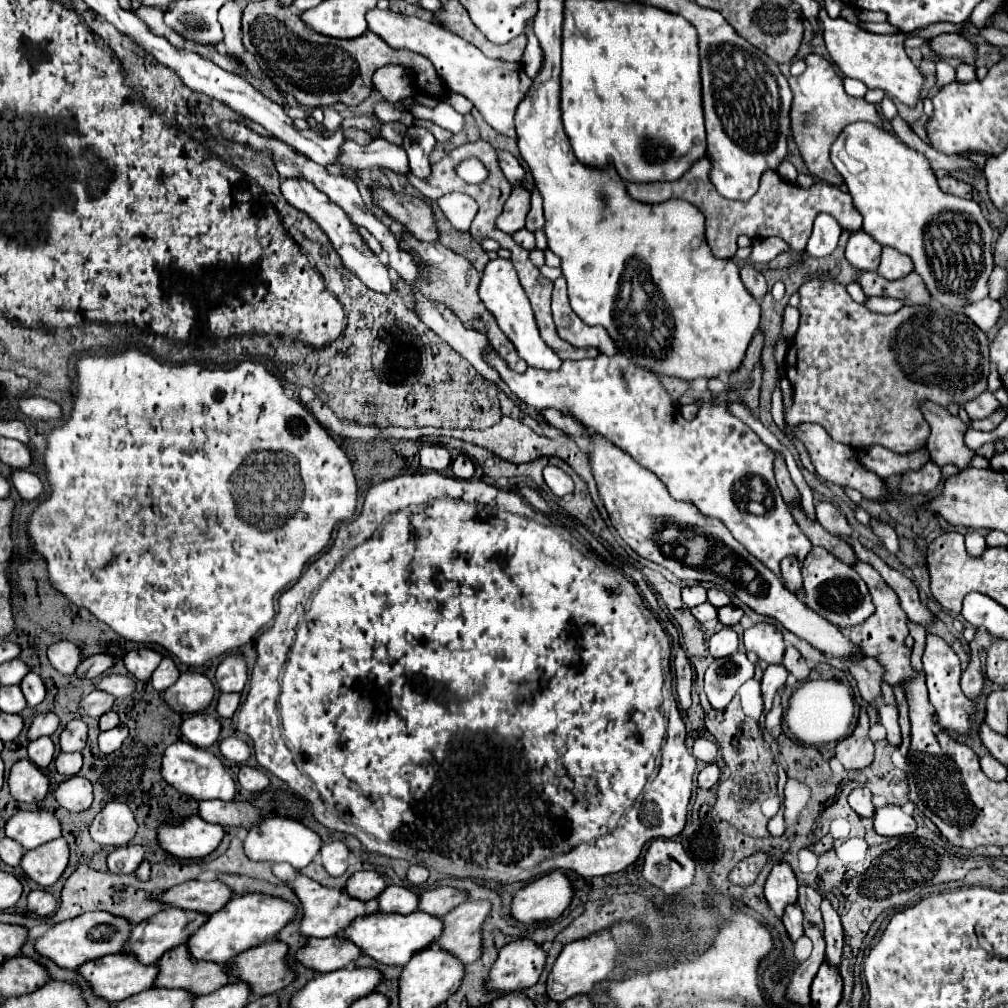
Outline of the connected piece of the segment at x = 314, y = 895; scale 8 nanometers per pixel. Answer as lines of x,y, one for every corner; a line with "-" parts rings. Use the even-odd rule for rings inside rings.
274,863
272,865
272,871
274,875
284,881
300,899
302,903
302,921
300,921
300,929
298,933
302,937
332,937
332,935
338,935
342,933
356,917
364,915
364,913
376,913
378,911
378,903
376,901
358,901
358,899
350,899
348,895
344,895
342,891
336,891
336,889
328,889
324,885
318,885
316,881
308,879
306,875
302,875
300,871
296,871
294,867
290,867
288,863

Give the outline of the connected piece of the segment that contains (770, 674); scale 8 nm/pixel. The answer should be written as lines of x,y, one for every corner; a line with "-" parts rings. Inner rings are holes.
768,665
768,669
764,671
764,679
762,679
762,699
764,699
764,713
760,717
760,725
762,725
762,733
766,741
774,741
774,737
768,733
768,729
764,727
764,717
766,713
772,709
772,701
776,691
786,683
788,671
784,669
784,665

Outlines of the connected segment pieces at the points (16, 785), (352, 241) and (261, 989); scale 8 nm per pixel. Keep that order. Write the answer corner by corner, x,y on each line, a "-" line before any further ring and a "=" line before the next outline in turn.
20,759
12,765
8,777
10,795
20,803
36,803
42,801
48,793
46,775
28,759
=
282,179
280,183
280,191
284,195
284,199
294,205
296,209
304,211
310,219
314,219
322,231
328,235
328,239
332,241
336,253
342,257
344,265
356,273
360,277
362,283
366,283
370,289
378,291
378,293
394,293
394,283
392,283
392,275
390,269
386,265
382,265
378,261
378,257
372,253
372,249
364,243
364,239
360,237
356,225
350,221
350,217
346,215
346,211
342,211
342,207
338,207
336,203
332,203
326,195
322,195
322,191
318,191
314,187
314,183
306,183
306,179
=
266,941
250,951
242,951
236,955
232,963
226,965
226,973
238,981
244,981
252,995
276,995
288,983
292,983
294,975
286,967
288,947
280,941

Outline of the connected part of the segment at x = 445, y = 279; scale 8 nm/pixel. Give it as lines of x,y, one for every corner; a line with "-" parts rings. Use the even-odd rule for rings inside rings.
402,227
402,239
400,245
404,247
404,251
416,251
418,257
422,259
424,267
426,267
426,273
424,273
424,279
420,281
420,291
432,299
440,299
440,303
446,303
446,307
450,307
458,317
460,321
466,325
466,327
472,327
480,333
484,333
490,343
494,345
494,349
498,351
498,355
510,365
510,369
518,371
518,373
524,373
528,369
526,361
518,357
514,345
510,343
510,339
506,339
506,335
502,333
502,329
498,327
494,315
486,309
486,305
482,303
482,299
478,297
478,283
480,283
480,275
478,271
468,263
466,257
450,251
448,247
444,247
442,243
422,243
418,239
414,239
406,227

